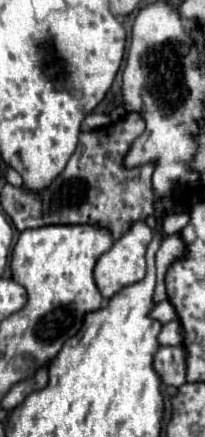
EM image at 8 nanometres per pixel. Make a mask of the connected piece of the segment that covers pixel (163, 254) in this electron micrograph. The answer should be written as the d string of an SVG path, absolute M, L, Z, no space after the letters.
M177 232L171 236L163 236L163 242L157 250L157 288L153 298L155 304L167 300L165 272L169 270L169 264L173 264L173 260L181 260L181 256L185 256L185 240L181 238L181 234Z

